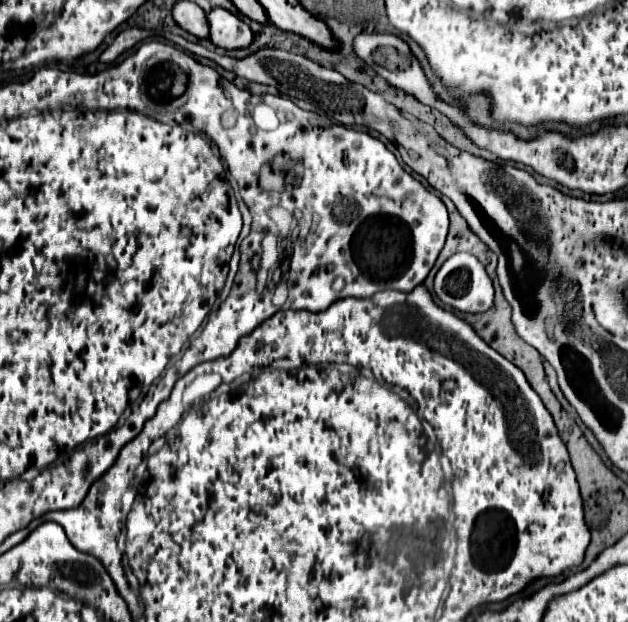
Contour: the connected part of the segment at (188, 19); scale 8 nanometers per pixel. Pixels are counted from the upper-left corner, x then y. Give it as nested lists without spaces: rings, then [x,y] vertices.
[[[177,1],[173,7],[173,17],[185,31],[193,33],[199,39],[209,39],[207,13],[193,1]]]

